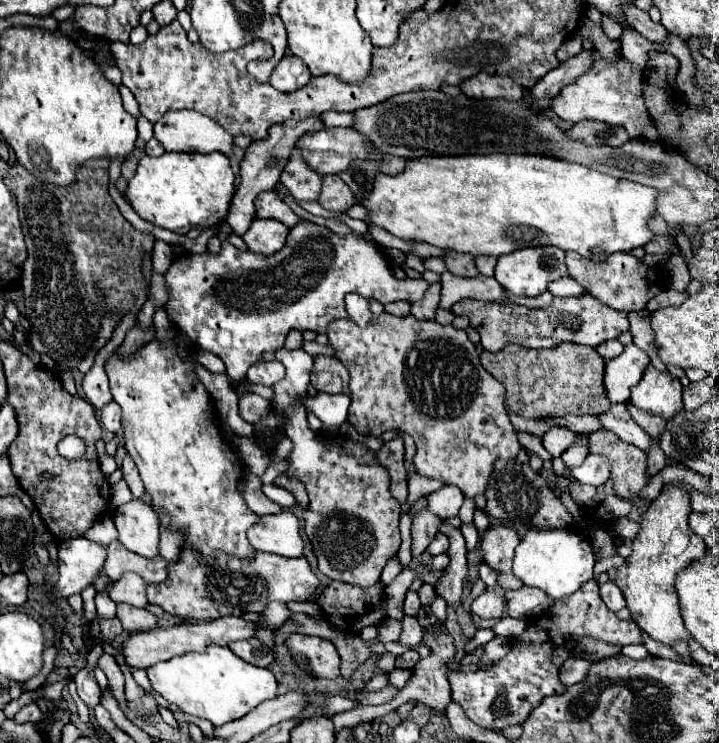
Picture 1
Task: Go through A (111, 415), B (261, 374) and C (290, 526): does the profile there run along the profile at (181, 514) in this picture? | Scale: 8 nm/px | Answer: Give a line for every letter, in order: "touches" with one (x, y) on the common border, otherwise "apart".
A: touches (120, 412)
B: apart
C: touches (247, 537)

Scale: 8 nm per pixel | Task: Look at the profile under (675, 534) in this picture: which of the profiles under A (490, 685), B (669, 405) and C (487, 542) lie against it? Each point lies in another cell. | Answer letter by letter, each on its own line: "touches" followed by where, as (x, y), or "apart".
A: touches (636, 624)
B: apart
C: apart

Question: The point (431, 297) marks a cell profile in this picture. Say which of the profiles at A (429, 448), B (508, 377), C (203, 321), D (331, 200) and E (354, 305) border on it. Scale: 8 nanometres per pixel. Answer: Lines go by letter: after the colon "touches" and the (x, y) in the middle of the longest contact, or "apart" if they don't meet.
A: touches (421, 319)
B: apart
C: touches (422, 296)
D: apart
E: apart

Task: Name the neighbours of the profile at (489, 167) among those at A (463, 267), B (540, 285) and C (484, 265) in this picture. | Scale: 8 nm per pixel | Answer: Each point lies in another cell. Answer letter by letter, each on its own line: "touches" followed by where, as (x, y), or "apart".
A: touches (460, 252)
B: touches (533, 246)
C: touches (487, 255)

